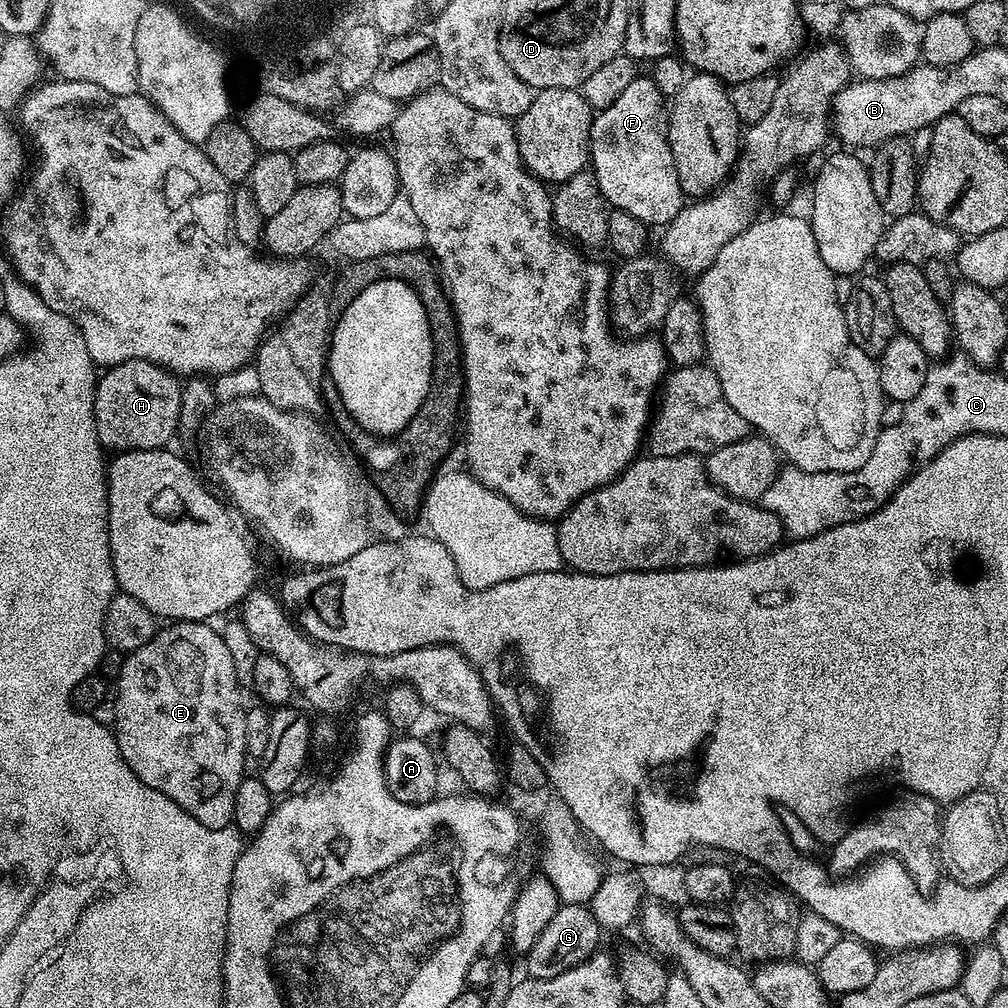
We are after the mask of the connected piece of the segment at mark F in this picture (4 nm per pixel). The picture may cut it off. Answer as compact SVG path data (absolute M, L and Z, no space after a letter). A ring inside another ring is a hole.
M637 74L630 86L623 90L610 106L595 113L592 121L590 170L596 176L605 201L615 211L634 214L634 218L638 218L643 224L666 226L683 210L686 197L680 185L678 170L674 166L674 154L668 141L666 97L647 75Z

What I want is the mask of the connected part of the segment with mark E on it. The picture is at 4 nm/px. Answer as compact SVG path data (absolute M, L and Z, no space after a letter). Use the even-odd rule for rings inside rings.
M181 620L169 623L168 628L161 627L146 646L136 652L127 653L124 665L119 676L114 681L114 699L117 706L117 718L114 725L114 735L118 742L118 750L122 750L122 758L130 766L136 777L154 790L161 791L166 798L172 799L186 810L202 826L207 828L220 828L232 824L232 811L234 810L234 794L238 790L241 780L245 779L244 755L248 752L248 720L244 717L244 704L240 701L242 685L234 670L234 658L230 658L230 650L226 650L226 642L219 631L212 629L213 625L199 620Z

